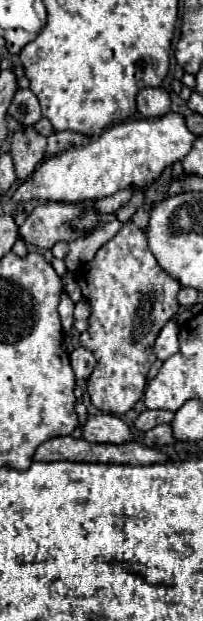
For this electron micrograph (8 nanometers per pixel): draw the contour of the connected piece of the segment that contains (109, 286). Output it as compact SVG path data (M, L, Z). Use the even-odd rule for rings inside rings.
M125 224L121 232L117 232L107 244L103 244L95 258L85 262L77 272L75 272L77 284L83 292L83 298L89 302L91 314L89 314L89 326L87 330L81 334L79 342L83 348L87 348L89 352L93 352L93 356L97 358L95 370L91 374L91 378L87 380L87 392L91 396L91 402L101 410L101 412L109 412L109 414L123 414L129 408L133 408L133 404L143 396L143 384L147 384L147 372L151 368L151 364L157 360L153 354L153 344L155 338L159 334L159 330L175 316L179 302L177 302L177 294L181 290L181 284L167 276L167 272L163 272L163 268L159 268L153 252L147 246L147 238L143 236L143 232L135 226L135 224Z

